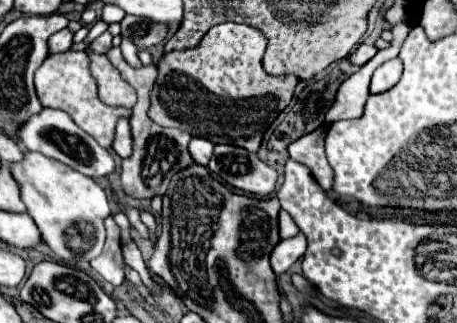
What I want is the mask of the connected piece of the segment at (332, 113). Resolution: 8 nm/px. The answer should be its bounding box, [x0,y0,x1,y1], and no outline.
[326,16,412,124]

